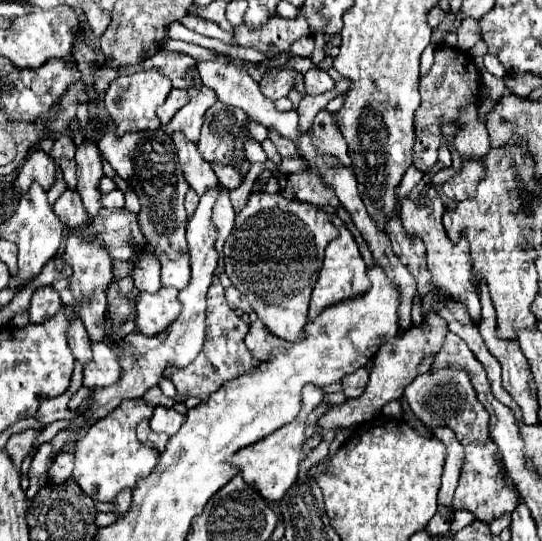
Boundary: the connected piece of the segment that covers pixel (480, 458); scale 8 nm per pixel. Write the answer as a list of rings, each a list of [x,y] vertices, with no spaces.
[[[439,369],[435,373],[423,373],[409,387],[405,389],[407,403],[411,411],[431,427],[451,427],[457,435],[457,439],[465,447],[465,461],[467,469],[461,471],[459,485],[453,497],[455,509],[469,509],[477,515],[479,521],[491,523],[493,519],[501,517],[505,511],[513,511],[517,507],[519,495],[517,491],[509,489],[503,481],[503,475],[497,465],[497,447],[489,439],[487,425],[489,425],[489,413],[479,403],[475,389],[469,381],[469,375],[459,369]]]

